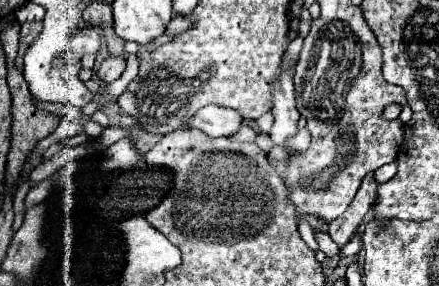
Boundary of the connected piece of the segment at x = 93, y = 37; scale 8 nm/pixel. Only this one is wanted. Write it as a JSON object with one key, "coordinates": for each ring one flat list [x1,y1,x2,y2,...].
{"coordinates":[[88,27,86,29,78,29,70,37,70,49,80,57,96,53,100,45,102,45,100,29,88,29]]}

